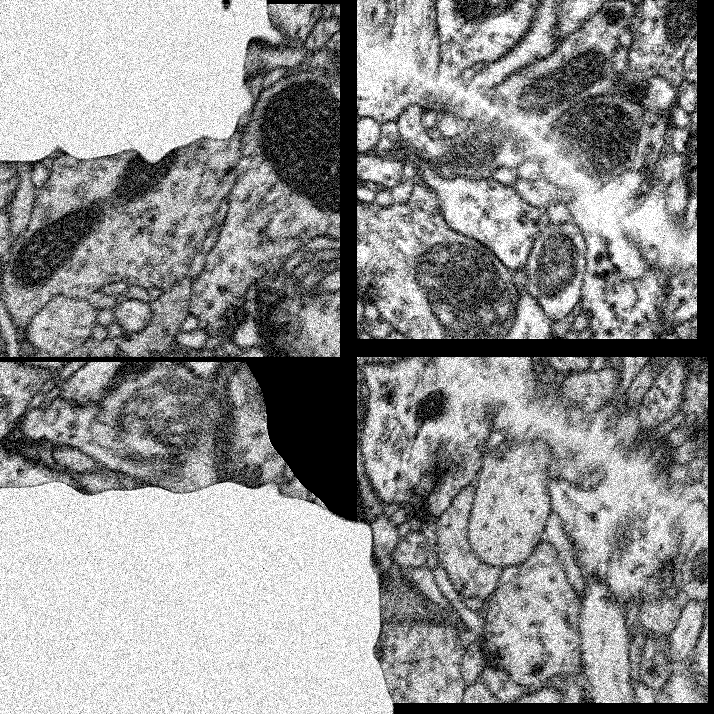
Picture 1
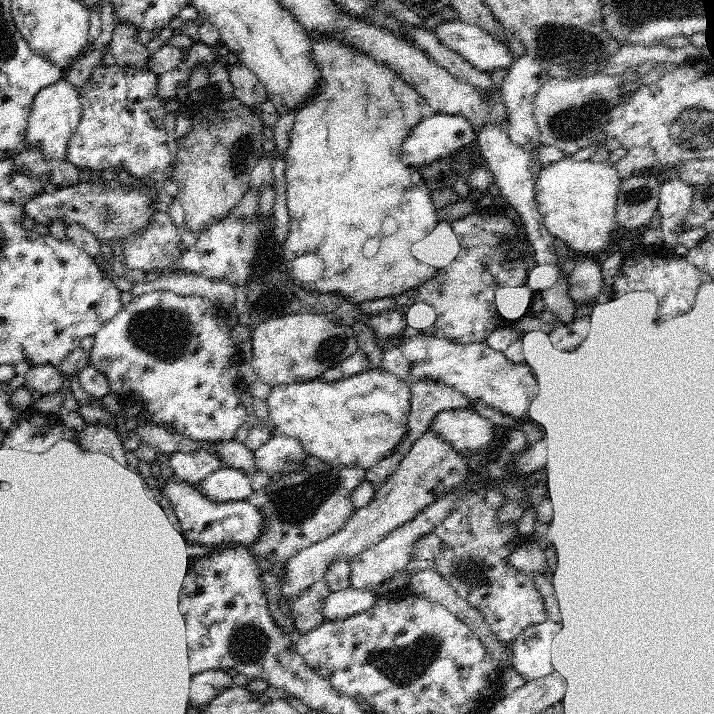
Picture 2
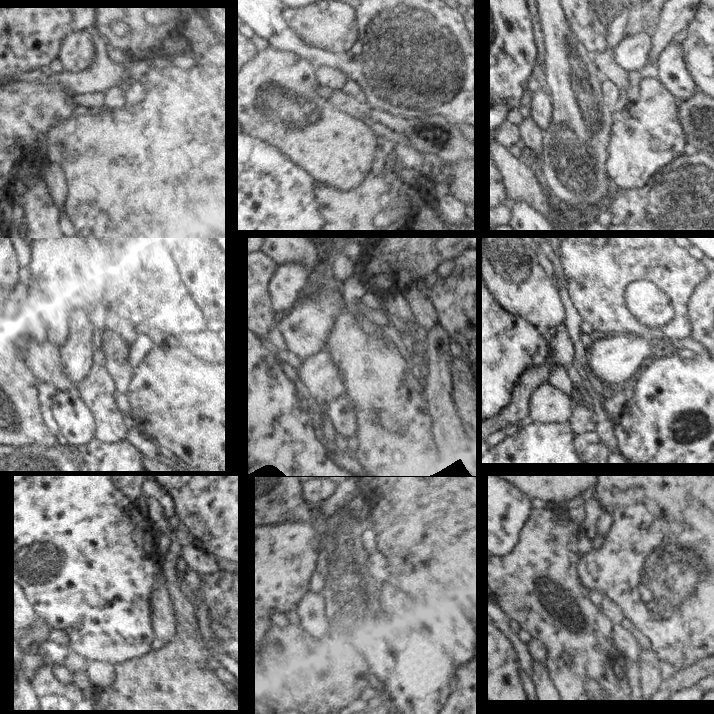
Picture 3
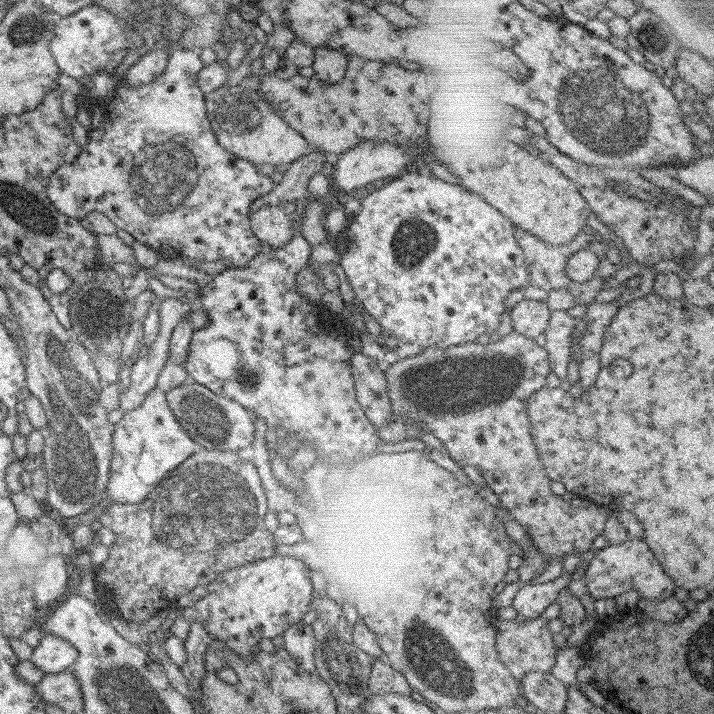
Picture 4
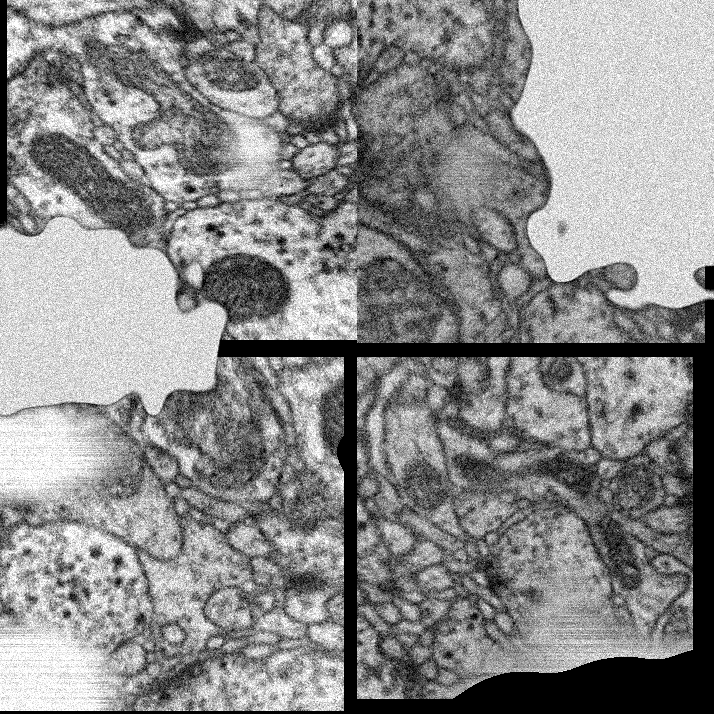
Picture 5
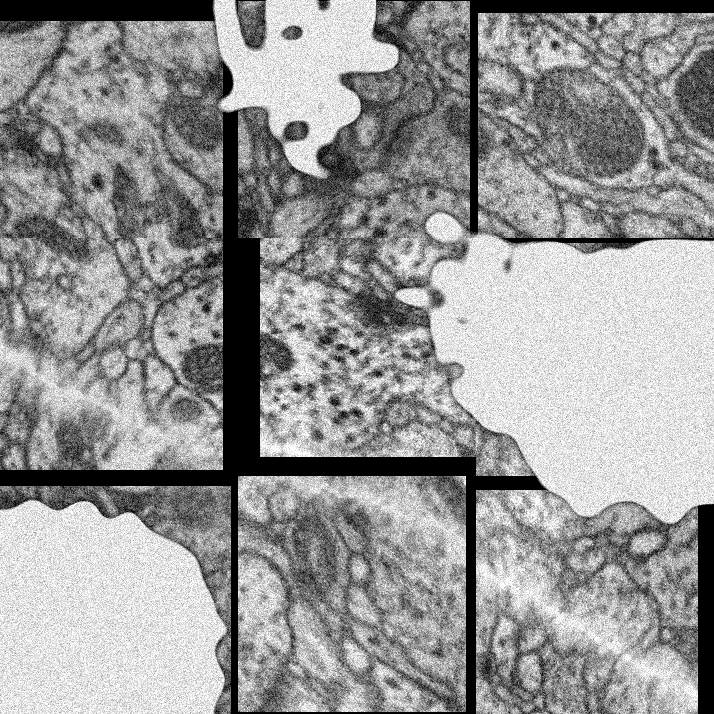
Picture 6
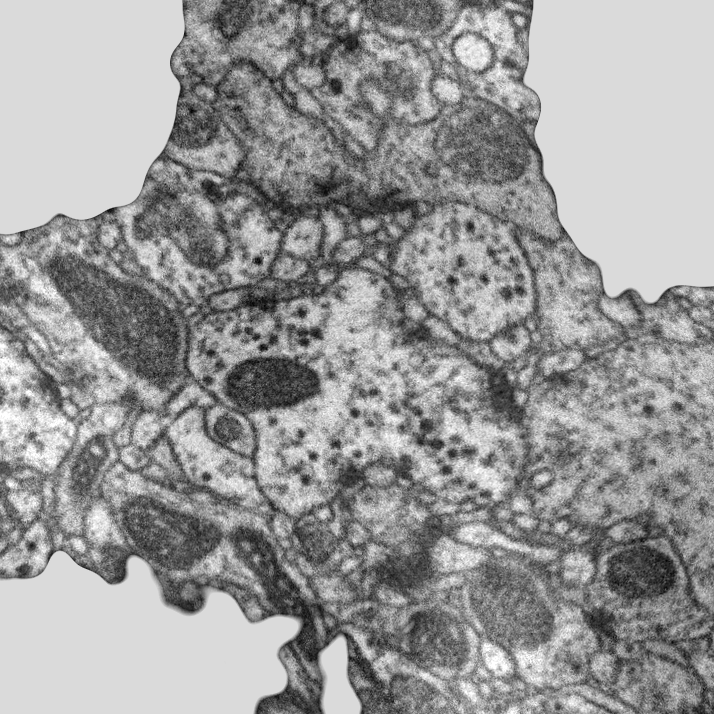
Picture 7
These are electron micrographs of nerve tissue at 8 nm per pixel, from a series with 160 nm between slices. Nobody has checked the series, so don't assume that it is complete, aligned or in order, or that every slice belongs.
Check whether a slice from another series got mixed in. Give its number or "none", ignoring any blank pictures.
2

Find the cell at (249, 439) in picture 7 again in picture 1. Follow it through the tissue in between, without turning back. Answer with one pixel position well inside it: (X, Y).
(555, 267)

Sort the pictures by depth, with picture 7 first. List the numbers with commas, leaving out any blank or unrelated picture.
7, 5, 6, 3, 4, 1

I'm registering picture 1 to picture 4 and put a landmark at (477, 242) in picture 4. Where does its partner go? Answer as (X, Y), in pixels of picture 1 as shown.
(448, 471)

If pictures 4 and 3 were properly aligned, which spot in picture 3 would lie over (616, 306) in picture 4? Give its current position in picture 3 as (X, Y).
(169, 49)

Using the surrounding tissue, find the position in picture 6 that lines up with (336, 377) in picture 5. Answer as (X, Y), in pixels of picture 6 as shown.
(698, 73)

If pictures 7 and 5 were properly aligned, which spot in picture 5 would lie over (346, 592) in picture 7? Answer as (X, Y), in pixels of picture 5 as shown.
(663, 519)

